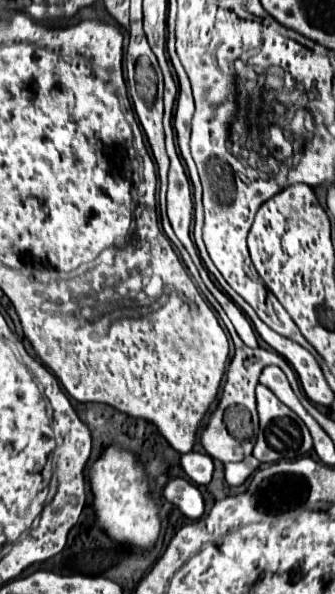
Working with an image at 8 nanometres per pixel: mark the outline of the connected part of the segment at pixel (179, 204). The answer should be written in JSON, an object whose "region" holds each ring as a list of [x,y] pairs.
{"region":[[[183,179],[183,181],[169,183],[167,215],[177,239],[183,243],[189,255],[195,255],[195,251],[201,251],[193,235],[195,231],[191,231],[191,227],[195,225],[195,213],[197,213],[195,201],[197,201],[197,189],[193,189],[193,181]]]}

